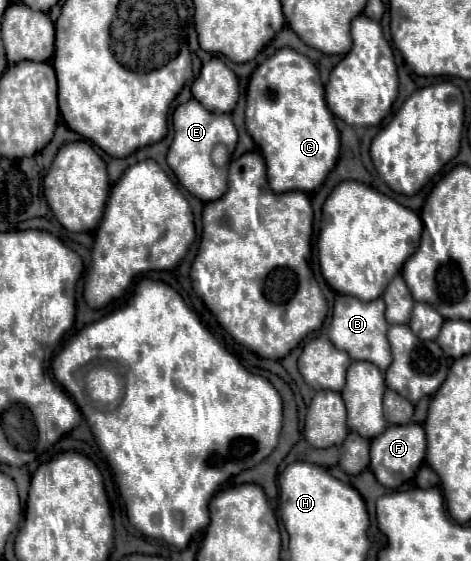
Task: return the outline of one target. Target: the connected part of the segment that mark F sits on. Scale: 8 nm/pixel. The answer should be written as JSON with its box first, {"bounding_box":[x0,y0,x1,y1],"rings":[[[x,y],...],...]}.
{"bounding_box":[370,423,426,489],"rings":[[[408,423],[408,425],[388,425],[382,435],[372,439],[372,449],[370,449],[370,469],[374,471],[376,479],[390,489],[396,489],[410,479],[414,479],[416,471],[424,463],[424,453],[426,453],[426,433],[424,427],[418,423]]]}

